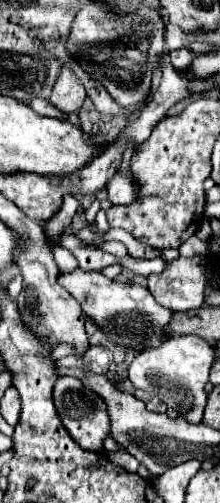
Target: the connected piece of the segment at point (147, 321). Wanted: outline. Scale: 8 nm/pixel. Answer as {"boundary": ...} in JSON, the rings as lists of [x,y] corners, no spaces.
{"boundary":[[[75,269],[73,273],[61,273],[59,283],[77,299],[83,313],[89,319],[93,319],[97,329],[113,345],[129,347],[139,353],[143,349],[159,347],[169,339],[165,327],[171,321],[173,311],[157,303],[155,297],[147,291],[147,287],[137,283],[113,281],[103,277],[101,271],[83,271],[83,269]]]}

